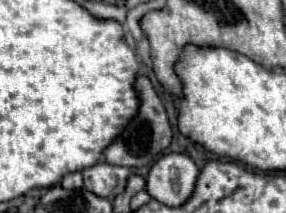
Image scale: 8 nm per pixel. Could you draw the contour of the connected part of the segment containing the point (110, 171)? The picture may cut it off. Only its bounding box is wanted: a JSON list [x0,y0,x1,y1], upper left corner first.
[82,161,130,197]

